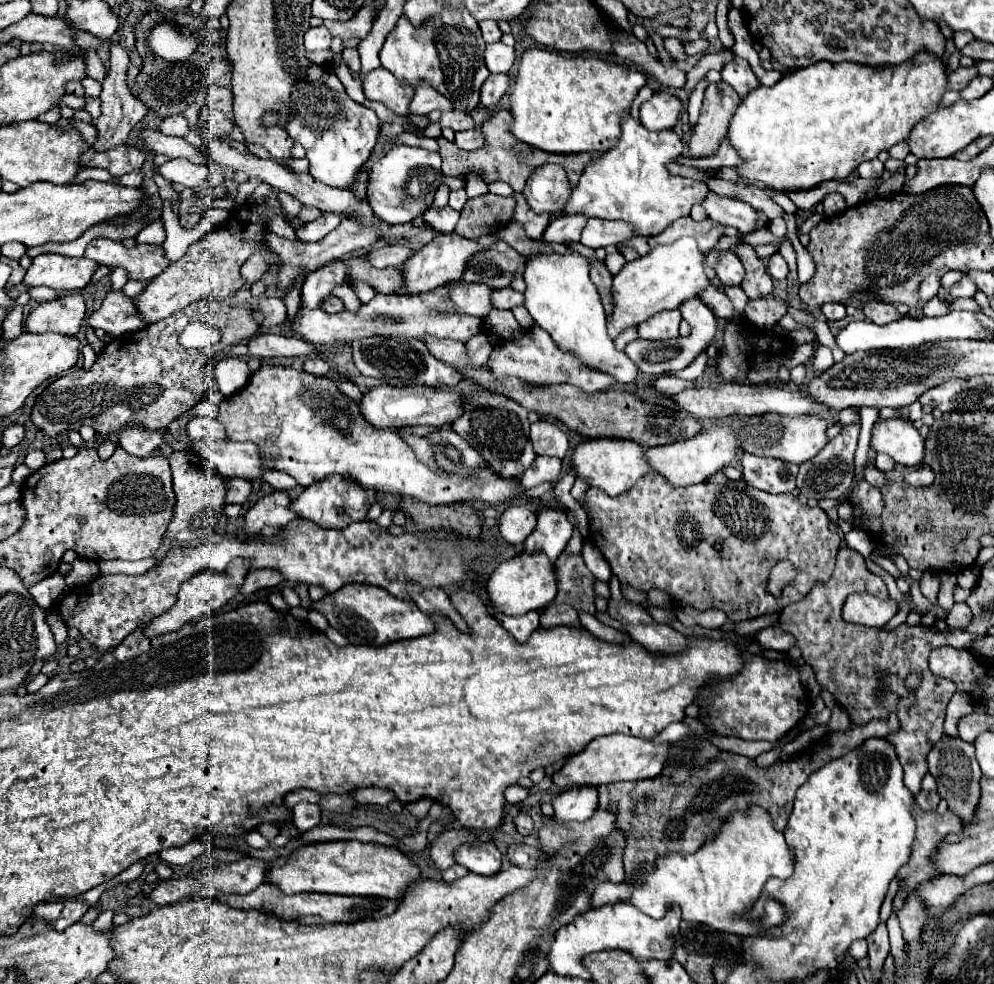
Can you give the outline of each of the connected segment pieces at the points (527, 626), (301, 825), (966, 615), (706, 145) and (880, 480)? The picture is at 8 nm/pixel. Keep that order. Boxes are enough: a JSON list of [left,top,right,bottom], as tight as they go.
[[494,610,540,642],[292,804,320,832],[946,604,972,628],[688,80,742,158],[864,466,886,488]]

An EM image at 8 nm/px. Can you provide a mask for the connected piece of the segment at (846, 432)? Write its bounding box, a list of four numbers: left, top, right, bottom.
[796,420,860,500]

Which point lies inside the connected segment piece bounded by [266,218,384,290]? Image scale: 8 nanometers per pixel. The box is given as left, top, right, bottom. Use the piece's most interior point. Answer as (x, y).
(349, 237)

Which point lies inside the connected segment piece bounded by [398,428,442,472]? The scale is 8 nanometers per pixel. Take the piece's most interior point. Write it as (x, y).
(422, 448)

